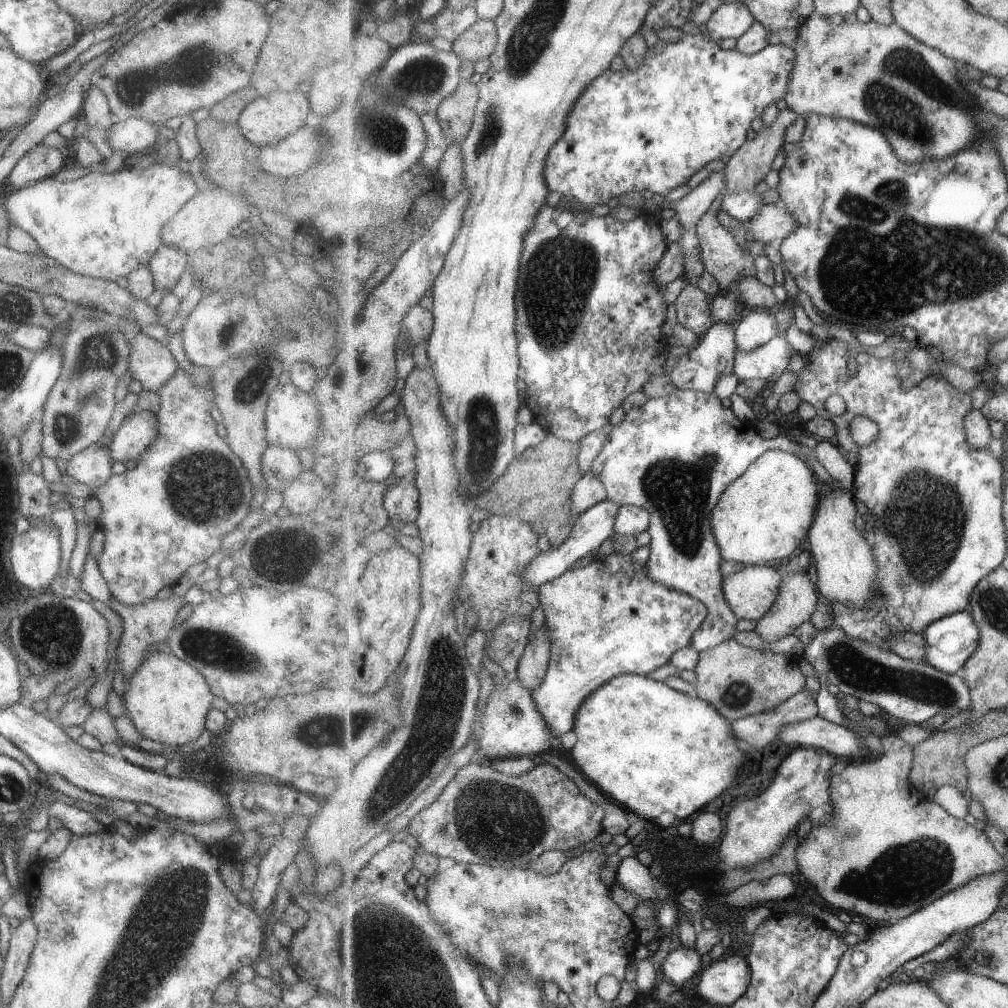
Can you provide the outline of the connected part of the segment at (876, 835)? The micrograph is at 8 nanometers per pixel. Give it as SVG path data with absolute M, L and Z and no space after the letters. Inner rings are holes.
M893 734L883 737L881 739L882 746L884 747L884 753L878 759L870 758L865 760L851 760L849 764L844 768L840 774L834 774L832 778L832 799L834 802L834 807L836 808L836 814L833 819L830 819L829 823L822 823L818 827L812 826L809 834L806 836L805 842L795 850L795 860L797 860L797 864L799 865L799 870L802 874L813 884L816 888L817 893L833 908L836 908L837 912L846 911L851 915L861 915L862 918L869 917L871 920L877 920L877 922L889 922L890 924L895 924L897 921L903 920L904 918L910 917L913 913L916 913L918 910L924 909L926 906L932 905L936 900L939 900L941 897L944 897L947 893L951 893L952 890L960 889L960 886L968 885L968 882L974 881L974 878L990 875L1000 870L1005 869L1005 859L1001 854L997 853L995 850L995 846L989 840L989 836L983 831L980 824L974 824L971 826L967 825L964 819L955 818L952 814L949 814L943 806L939 803L933 802L933 800L929 800L928 796L923 792L923 790L918 790L917 787L910 781L910 774L912 771L912 766L914 763L914 746L907 744L905 740L903 740L899 735Z

